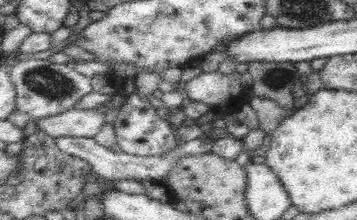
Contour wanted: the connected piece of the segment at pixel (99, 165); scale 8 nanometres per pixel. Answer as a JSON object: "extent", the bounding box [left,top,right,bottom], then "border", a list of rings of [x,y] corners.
{"extent":[54,127,230,183],"border":[[[213,127],[209,131],[204,131],[200,137],[187,142],[179,142],[171,151],[167,151],[163,155],[158,156],[140,156],[129,155],[123,150],[114,152],[111,148],[102,147],[98,145],[93,138],[79,138],[79,137],[57,137],[54,139],[57,148],[63,153],[70,156],[80,157],[91,164],[91,167],[99,177],[105,177],[105,179],[135,179],[140,182],[146,181],[159,181],[162,183],[166,181],[168,175],[171,173],[173,166],[181,159],[190,155],[203,155],[209,153],[213,149],[213,145],[219,141],[219,139],[225,139],[229,137],[230,133],[227,127],[218,129]]]}

